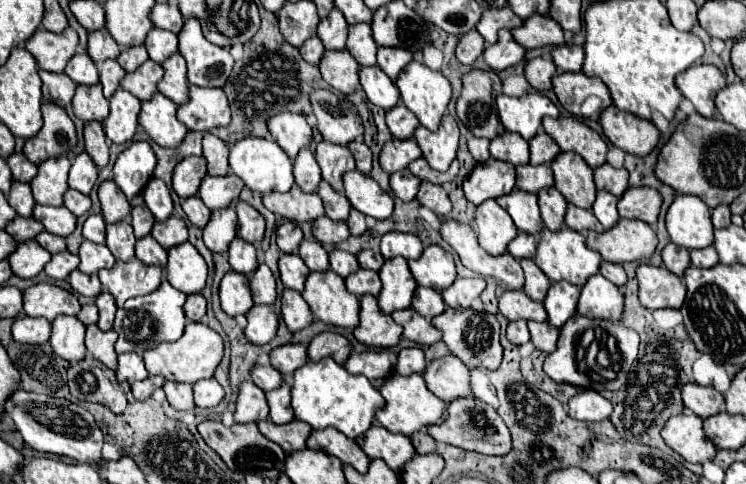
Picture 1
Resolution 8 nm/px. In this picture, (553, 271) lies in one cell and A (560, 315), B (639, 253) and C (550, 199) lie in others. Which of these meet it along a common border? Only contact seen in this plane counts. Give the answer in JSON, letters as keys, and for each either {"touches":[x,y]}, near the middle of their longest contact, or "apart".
{"A":{"touches":[568,282]},"B":{"touches":[592,249]},"C":{"touches":[555,230]}}

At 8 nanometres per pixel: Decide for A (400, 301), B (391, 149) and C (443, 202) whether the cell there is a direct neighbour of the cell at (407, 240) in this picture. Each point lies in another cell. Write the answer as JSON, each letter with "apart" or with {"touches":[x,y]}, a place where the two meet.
{"A":{"touches":[397,255]},"B":"apart","C":"apart"}

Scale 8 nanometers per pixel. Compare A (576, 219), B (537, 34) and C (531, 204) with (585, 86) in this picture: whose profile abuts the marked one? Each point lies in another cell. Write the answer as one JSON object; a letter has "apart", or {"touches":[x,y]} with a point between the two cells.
{"A":"apart","B":"apart","C":"apart"}

